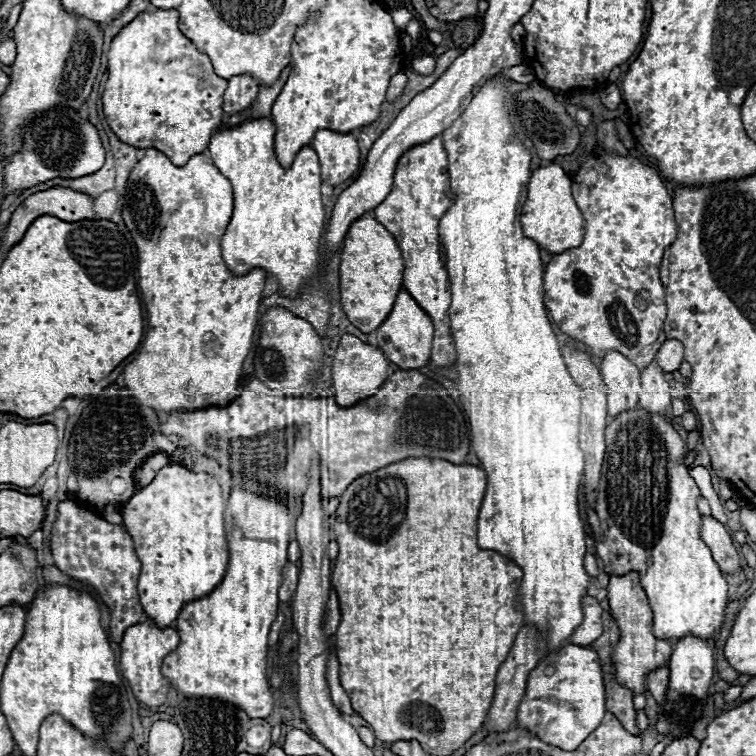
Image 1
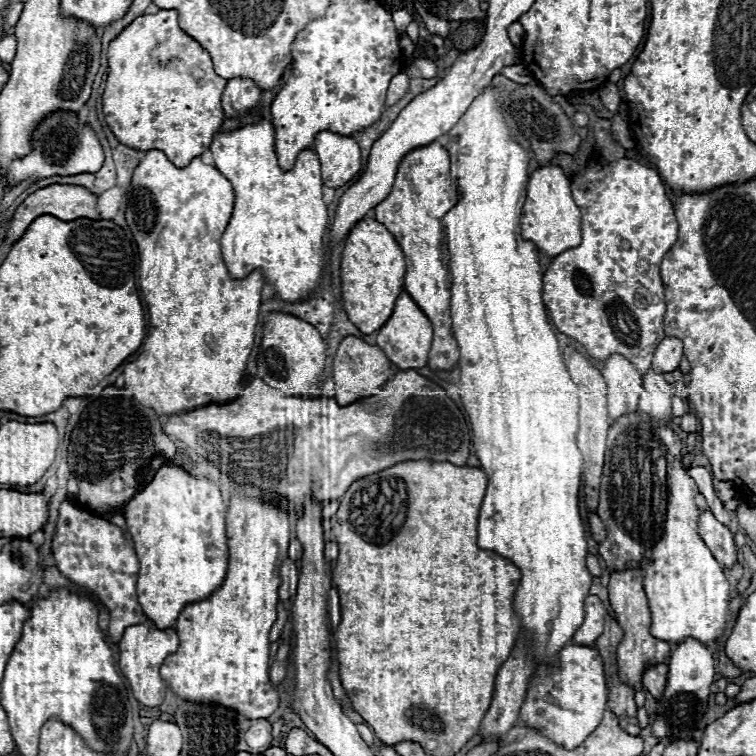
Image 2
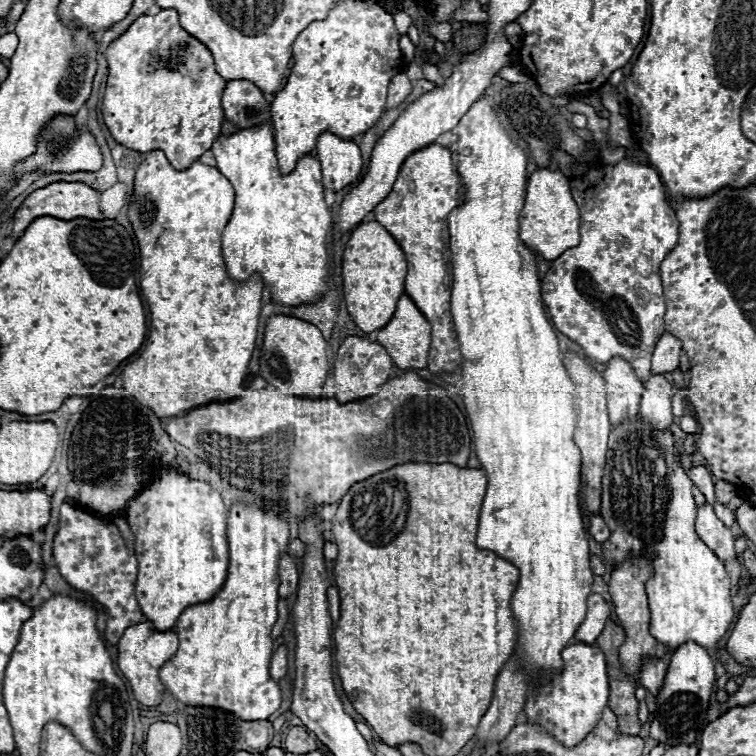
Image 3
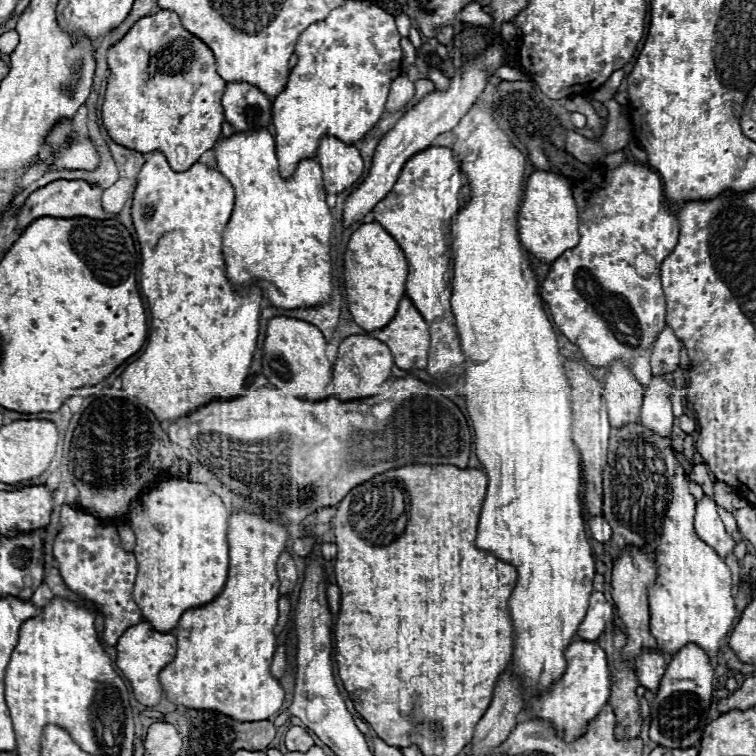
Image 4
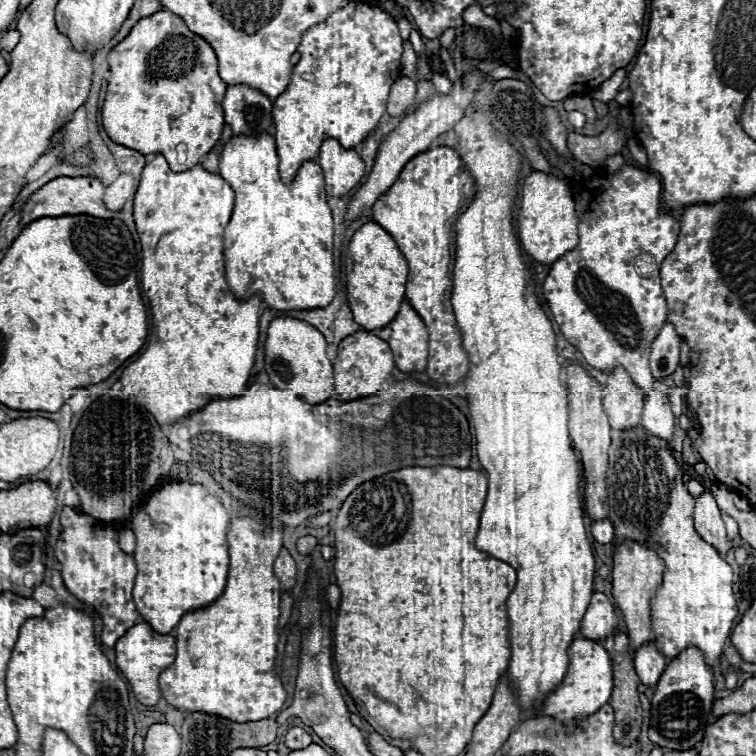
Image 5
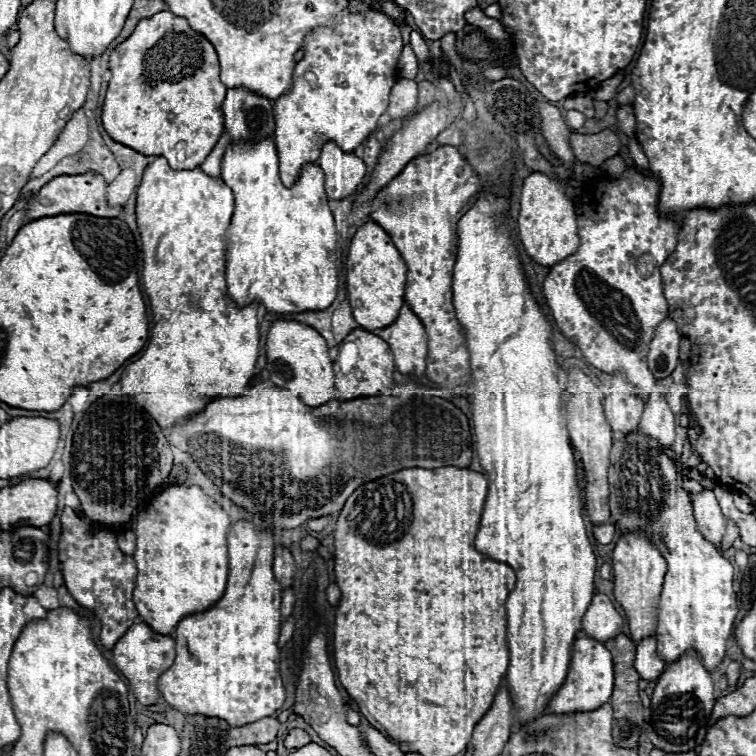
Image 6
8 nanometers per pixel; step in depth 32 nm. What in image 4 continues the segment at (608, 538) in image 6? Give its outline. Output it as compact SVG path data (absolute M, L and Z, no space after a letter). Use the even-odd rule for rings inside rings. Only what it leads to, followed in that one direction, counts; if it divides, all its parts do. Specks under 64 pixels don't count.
M592 518L590 520L590 532L592 532L594 540L598 540L598 542L608 542L612 536L612 530L604 518Z

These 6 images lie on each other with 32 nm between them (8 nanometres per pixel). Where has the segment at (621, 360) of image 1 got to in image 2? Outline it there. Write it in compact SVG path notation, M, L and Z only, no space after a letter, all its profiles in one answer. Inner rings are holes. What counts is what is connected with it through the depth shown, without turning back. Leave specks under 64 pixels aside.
M612 354L604 360L602 376L608 386L608 414L616 420L622 414L636 412L638 394L642 390L642 378L632 362L622 354Z

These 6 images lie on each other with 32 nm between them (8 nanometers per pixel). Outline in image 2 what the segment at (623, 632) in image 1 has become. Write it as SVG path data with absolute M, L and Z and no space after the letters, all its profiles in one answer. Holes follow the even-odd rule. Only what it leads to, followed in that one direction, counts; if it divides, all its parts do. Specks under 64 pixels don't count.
M634 568L634 570L626 570L626 572L614 572L610 576L610 584L608 584L608 596L610 596L610 606L614 610L614 616L624 632L618 648L616 648L616 662L618 662L618 676L620 682L632 686L636 692L644 690L642 686L642 676L648 668L666 662L666 658L672 652L672 646L668 642L660 642L650 634L650 624L652 624L652 616L650 616L650 608L648 608L648 600L646 600L646 592L642 588L642 576L644 572Z

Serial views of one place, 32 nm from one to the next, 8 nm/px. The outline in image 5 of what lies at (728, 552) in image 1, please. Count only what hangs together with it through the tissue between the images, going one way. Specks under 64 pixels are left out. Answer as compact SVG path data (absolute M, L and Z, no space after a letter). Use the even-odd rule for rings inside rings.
M704 492L700 498L696 498L694 508L694 526L696 532L714 546L722 556L734 548L734 542L726 536L726 526L720 518L720 508L714 502L714 496L710 492Z

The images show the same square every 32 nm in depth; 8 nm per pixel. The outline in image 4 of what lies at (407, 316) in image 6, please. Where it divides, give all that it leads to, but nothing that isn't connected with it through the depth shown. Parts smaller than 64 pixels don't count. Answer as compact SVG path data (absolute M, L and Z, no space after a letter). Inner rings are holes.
M406 296L400 300L396 316L380 328L378 340L390 348L398 368L426 368L430 326Z

